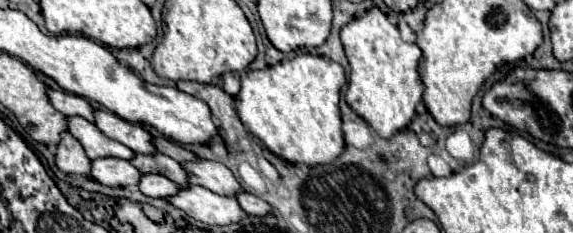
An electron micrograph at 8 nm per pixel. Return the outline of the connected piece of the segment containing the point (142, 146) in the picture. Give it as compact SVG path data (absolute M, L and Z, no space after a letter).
M97 109L95 111L95 125L107 137L127 145L135 153L143 153L143 155L159 153L157 147L153 145L153 135L147 129L143 129L143 125L125 121L119 115L115 115L115 113L107 111L107 109Z

